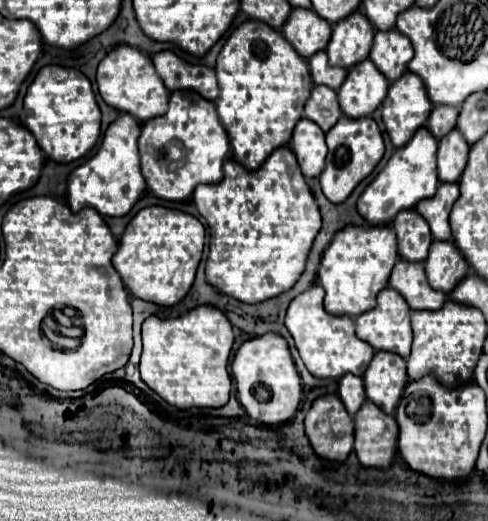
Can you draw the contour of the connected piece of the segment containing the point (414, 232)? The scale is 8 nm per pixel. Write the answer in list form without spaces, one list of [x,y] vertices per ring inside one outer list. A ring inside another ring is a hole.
[[[402,210],[394,218],[394,230],[398,236],[398,252],[404,260],[420,262],[428,256],[432,234],[428,222],[416,210]]]

